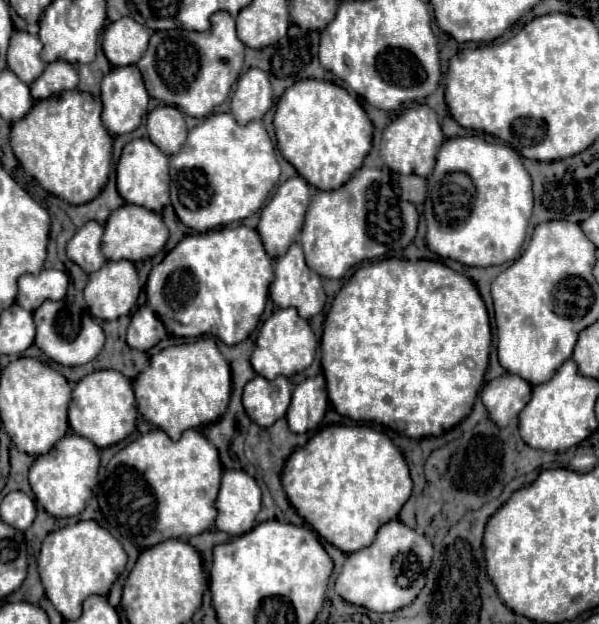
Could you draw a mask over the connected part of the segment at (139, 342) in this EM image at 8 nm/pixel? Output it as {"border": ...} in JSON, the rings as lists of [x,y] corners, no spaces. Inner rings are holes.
{"border":[[[144,305],[132,315],[132,321],[130,321],[130,327],[128,327],[128,333],[126,333],[126,343],[132,349],[148,351],[164,335],[166,335],[166,329],[164,329],[162,321],[158,321],[156,313],[148,305]]]}

